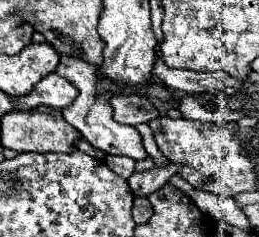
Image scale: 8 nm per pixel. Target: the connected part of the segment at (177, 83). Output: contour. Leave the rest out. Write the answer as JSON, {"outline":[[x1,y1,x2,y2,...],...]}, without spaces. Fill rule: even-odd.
{"outline":[[156,50,156,62,152,70,166,86,186,92,186,94,200,94,212,90,224,90,227,87,240,88,243,82,234,80,224,70,214,72,198,72,196,70,172,70,164,64,160,50]]}

